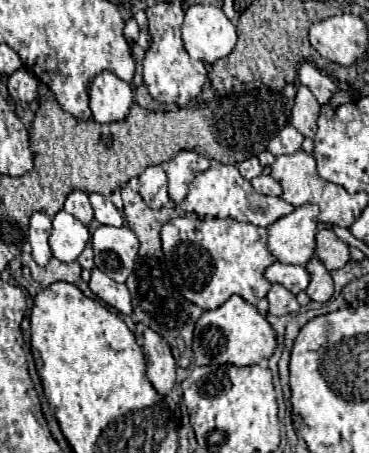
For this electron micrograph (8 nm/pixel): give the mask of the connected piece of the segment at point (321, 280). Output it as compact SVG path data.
M317 255L305 265L305 269L311 275L311 283L305 289L307 295L311 297L311 301L327 303L331 299L331 295L333 295L333 279L331 279L329 271L325 269L325 265L319 261Z

